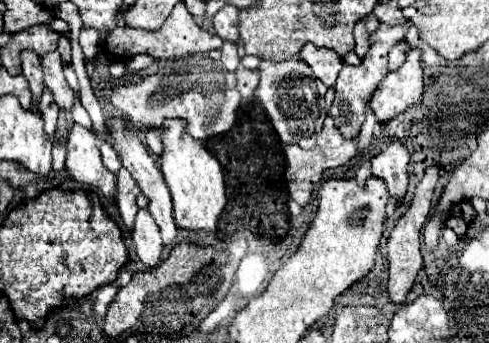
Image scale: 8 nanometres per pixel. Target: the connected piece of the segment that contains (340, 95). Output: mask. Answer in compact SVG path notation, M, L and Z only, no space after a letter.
M409 19L399 25L379 23L379 27L369 37L371 47L369 47L369 53L361 59L361 63L359 65L343 65L339 79L335 83L335 101L329 109L329 113L335 117L335 123L343 135L357 135L359 133L361 123L365 119L365 103L371 97L371 93L377 89L377 83L387 75L387 53L391 47L395 47L405 37L409 27L411 27Z

